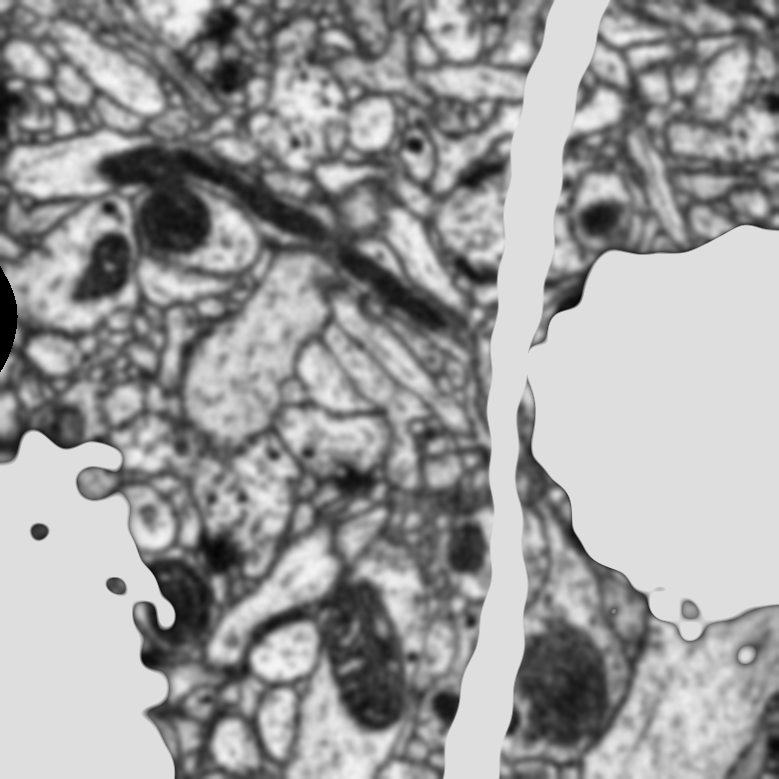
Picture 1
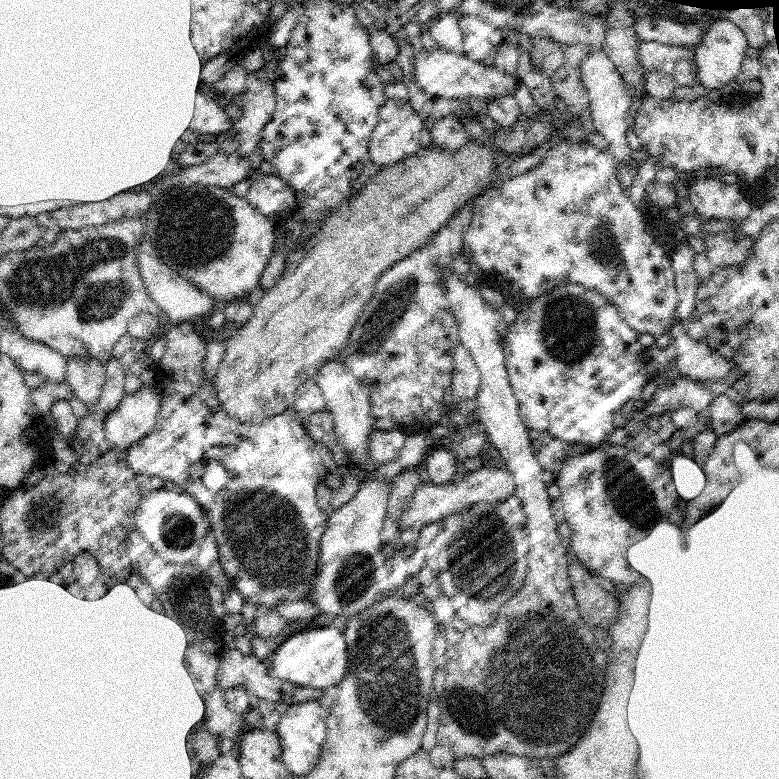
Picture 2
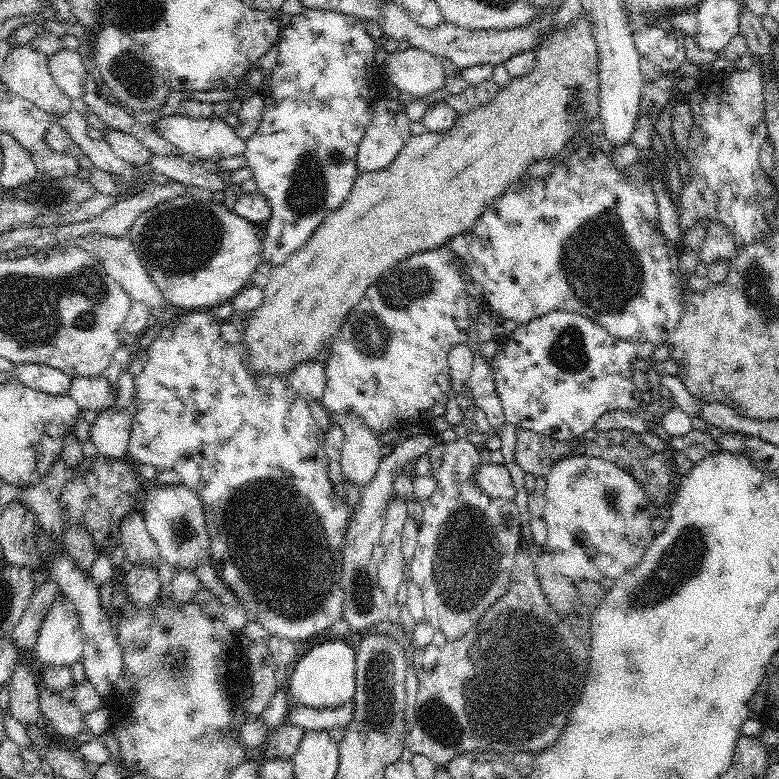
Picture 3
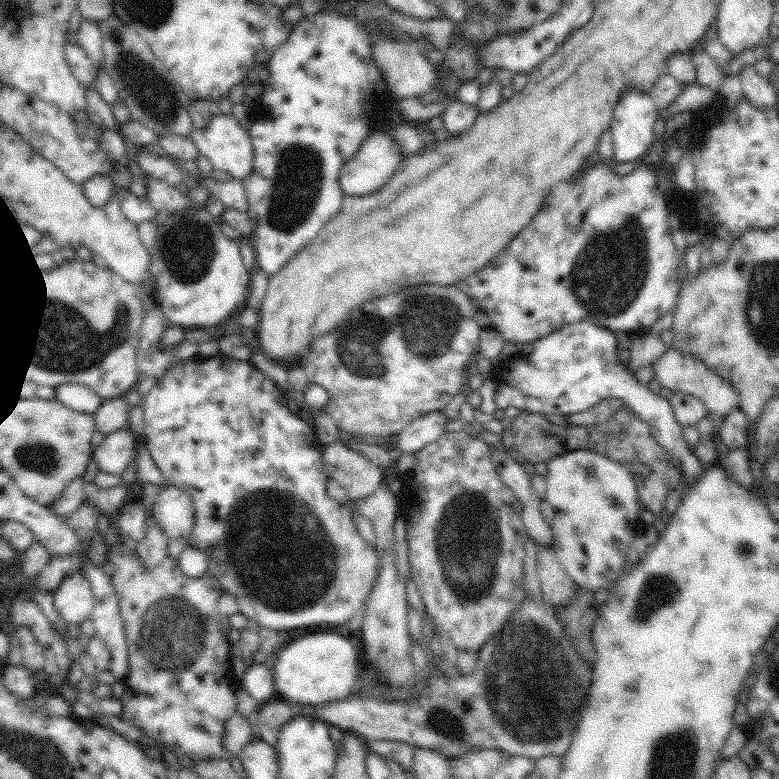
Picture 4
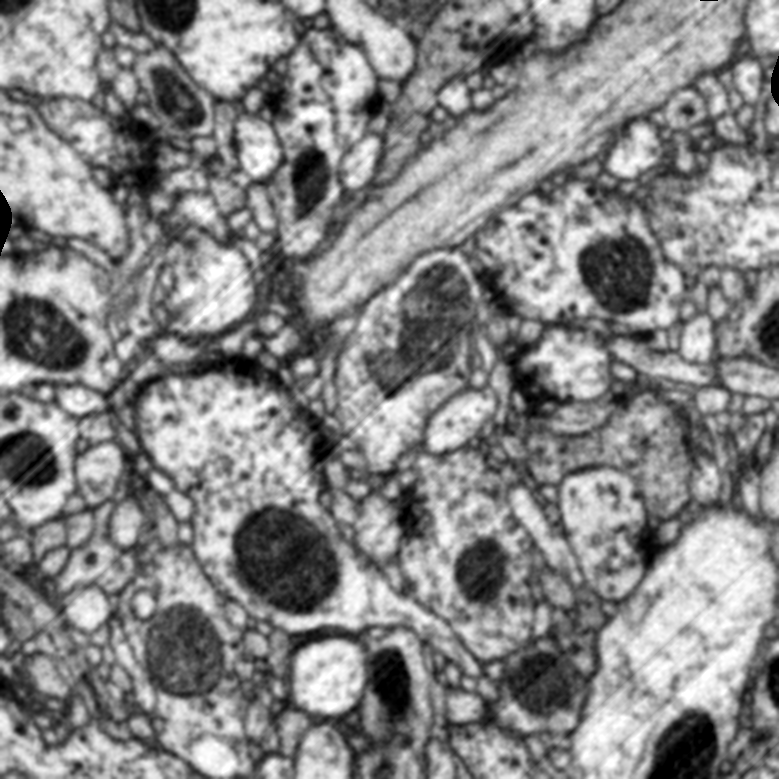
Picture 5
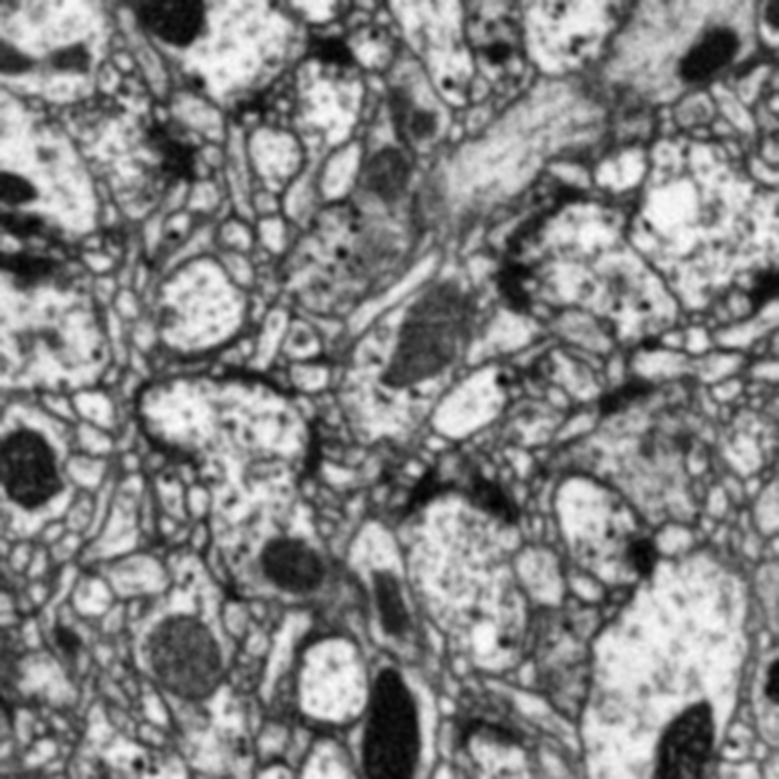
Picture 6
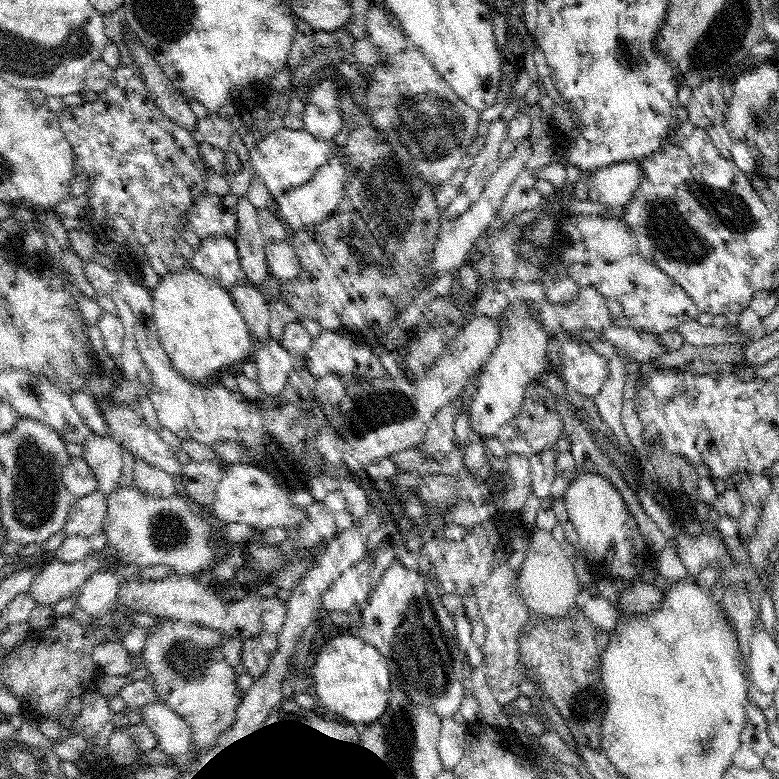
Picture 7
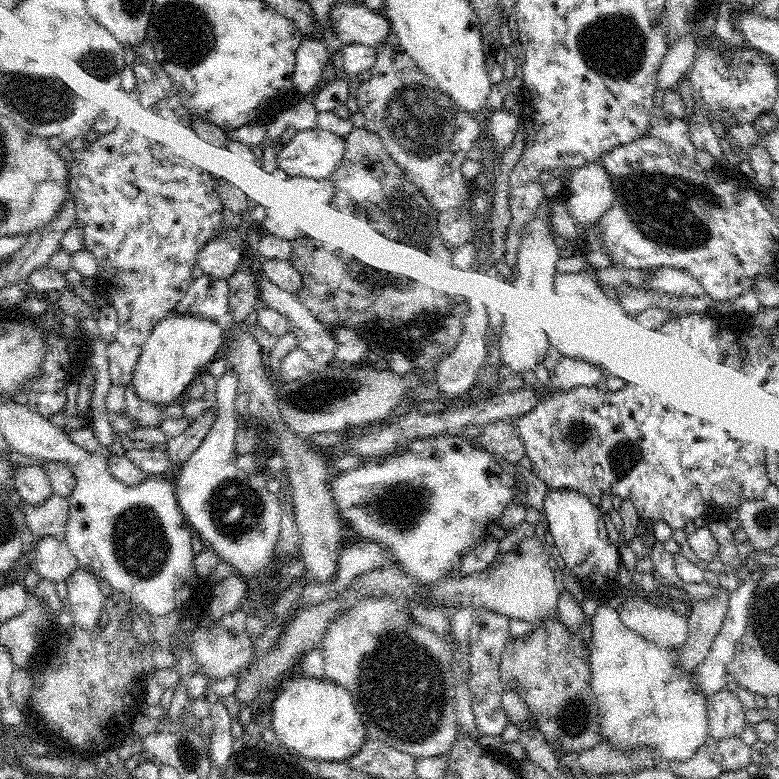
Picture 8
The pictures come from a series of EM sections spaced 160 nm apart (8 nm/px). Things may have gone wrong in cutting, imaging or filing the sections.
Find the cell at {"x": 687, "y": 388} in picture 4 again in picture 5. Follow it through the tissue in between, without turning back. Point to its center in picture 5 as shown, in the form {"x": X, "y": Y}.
{"x": 633, "y": 351}

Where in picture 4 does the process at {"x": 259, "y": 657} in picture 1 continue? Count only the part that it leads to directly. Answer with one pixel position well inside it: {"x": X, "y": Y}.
{"x": 321, "y": 668}

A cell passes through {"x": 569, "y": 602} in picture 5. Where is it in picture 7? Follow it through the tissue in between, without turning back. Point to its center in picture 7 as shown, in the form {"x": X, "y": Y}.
{"x": 545, "y": 581}

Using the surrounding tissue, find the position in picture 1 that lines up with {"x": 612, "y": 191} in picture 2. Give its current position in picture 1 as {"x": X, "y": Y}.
{"x": 636, "y": 194}

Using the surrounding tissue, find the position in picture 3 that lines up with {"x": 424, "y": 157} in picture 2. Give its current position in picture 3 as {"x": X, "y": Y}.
{"x": 416, "y": 158}

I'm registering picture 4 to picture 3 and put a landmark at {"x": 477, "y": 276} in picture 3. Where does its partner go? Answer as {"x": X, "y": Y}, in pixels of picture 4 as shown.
{"x": 485, "y": 304}

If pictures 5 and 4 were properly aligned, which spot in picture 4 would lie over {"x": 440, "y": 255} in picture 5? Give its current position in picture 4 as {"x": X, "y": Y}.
{"x": 437, "y": 287}

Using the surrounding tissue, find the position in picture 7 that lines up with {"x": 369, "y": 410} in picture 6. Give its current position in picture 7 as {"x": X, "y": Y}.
{"x": 397, "y": 424}

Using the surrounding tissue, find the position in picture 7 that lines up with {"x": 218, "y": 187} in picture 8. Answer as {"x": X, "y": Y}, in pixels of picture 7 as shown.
{"x": 216, "y": 164}

